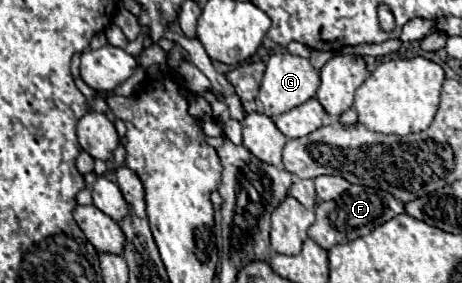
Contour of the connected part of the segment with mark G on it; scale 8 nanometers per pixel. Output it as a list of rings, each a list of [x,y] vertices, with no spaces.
[[[276,53],[276,55],[270,55],[270,59],[266,63],[264,79],[258,89],[258,101],[262,103],[262,109],[268,117],[276,117],[280,113],[286,113],[286,111],[302,105],[310,97],[314,97],[318,87],[320,87],[320,71],[314,69],[308,59],[290,55],[290,53]]]

